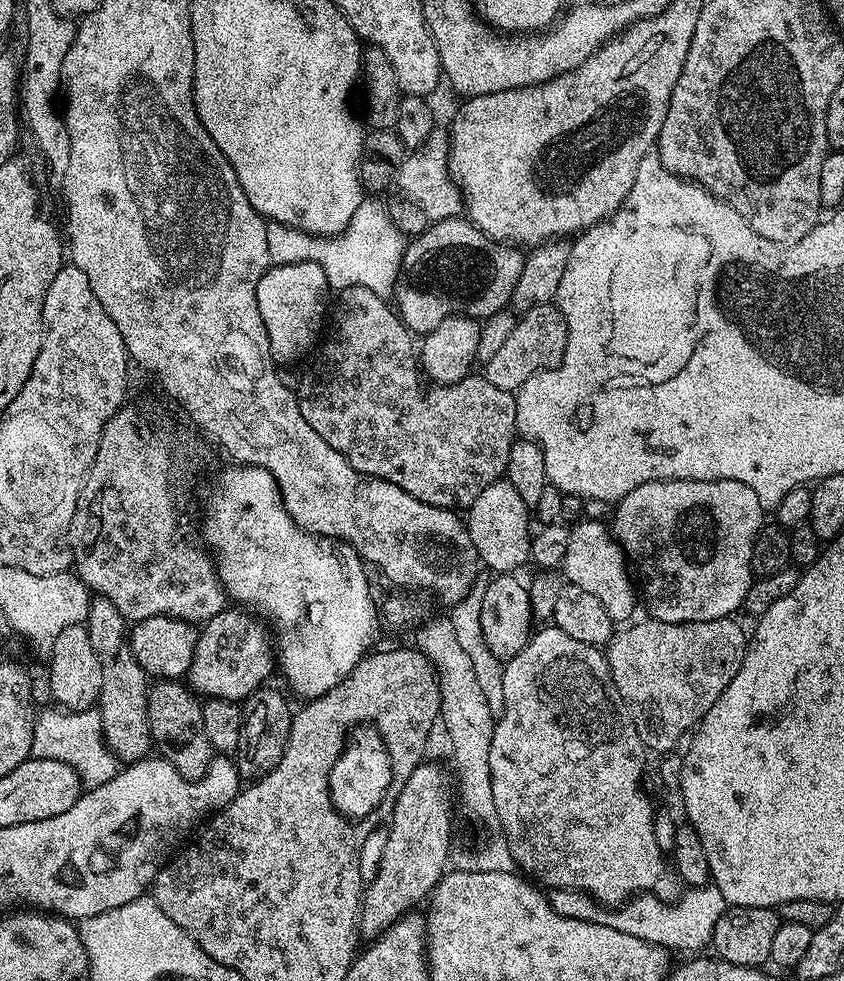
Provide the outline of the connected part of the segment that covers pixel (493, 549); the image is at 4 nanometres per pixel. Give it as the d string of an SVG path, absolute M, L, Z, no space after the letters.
M507 478L495 480L490 486L486 486L486 490L482 490L482 494L478 494L478 498L474 498L474 502L466 509L466 523L468 533L470 534L470 542L474 542L474 550L478 557L479 563L489 568L492 574L512 574L525 563L529 563L532 555L532 536L528 532L528 516L530 520L530 509L526 506L526 502L522 502L518 490L514 490L514 486L510 486Z

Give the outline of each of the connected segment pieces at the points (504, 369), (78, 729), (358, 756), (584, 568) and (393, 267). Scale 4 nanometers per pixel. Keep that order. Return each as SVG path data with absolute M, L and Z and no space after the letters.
M555 303L527 309L517 319L514 330L510 330L510 338L506 338L506 343L495 352L494 358L483 365L482 375L494 382L498 390L515 393L534 374L555 368L562 362L566 354L567 337L566 318Z
M51 706L36 715L33 741L31 742L31 757L38 760L62 761L72 766L79 774L81 785L85 789L104 785L110 778L116 776L118 762L108 751L101 730L99 709L62 709Z
M370 724L355 725L349 733L343 754L329 776L332 804L344 816L354 820L363 819L365 815L372 814L370 812L381 802L393 780L392 759L379 729Z
M581 519L571 525L566 542L566 554L562 565L562 576L568 584L586 590L586 594L594 594L614 622L627 621L638 604L638 592L632 589L633 577L630 575L630 564L620 543L612 535L607 523L599 524L596 520Z
M365 199L358 206L354 218L344 227L344 231L339 236L309 236L306 232L300 232L297 228L288 228L284 224L268 224L266 242L268 243L268 259L273 265L293 264L294 262L314 262L322 266L322 270L328 279L328 287L332 290L349 288L350 286L366 286L374 290L374 294L387 297L396 287L396 278L400 274L400 269L406 260L406 239L402 233L396 229L396 224L384 213L384 208L380 204L375 204L375 199Z

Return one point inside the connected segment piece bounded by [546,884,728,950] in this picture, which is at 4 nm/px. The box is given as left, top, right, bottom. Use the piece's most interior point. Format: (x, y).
(688, 924)

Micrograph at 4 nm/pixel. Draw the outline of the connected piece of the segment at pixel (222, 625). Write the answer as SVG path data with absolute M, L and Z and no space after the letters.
M228 606L214 618L204 621L196 637L194 658L186 673L193 693L204 698L243 702L251 692L265 687L267 680L264 679L271 674L272 668L274 672L274 644L269 629L264 629L248 612L251 611Z

